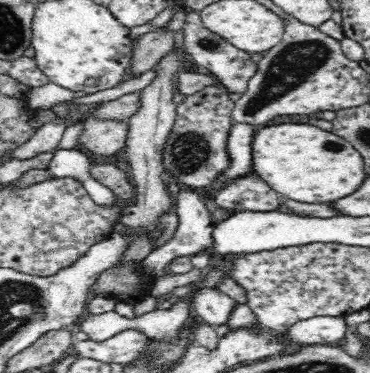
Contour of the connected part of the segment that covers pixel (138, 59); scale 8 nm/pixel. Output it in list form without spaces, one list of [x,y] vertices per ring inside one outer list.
[[[166,26],[140,35],[134,44],[126,78],[140,76],[143,72],[152,70],[174,48],[174,34]]]

